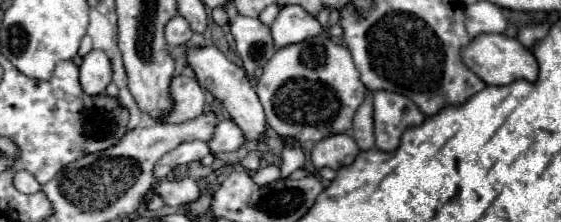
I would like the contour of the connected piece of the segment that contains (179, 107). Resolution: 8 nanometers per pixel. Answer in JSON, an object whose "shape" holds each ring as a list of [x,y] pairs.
{"shape":[[[175,76],[171,82],[171,98],[175,102],[173,110],[161,122],[181,124],[205,112],[205,92],[195,78]]]}

